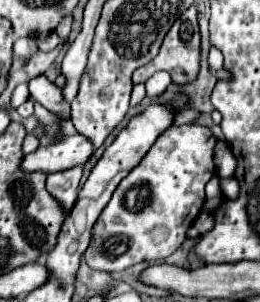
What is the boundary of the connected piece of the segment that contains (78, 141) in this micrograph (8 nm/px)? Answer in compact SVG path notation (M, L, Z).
M62 136L60 140L38 148L36 152L24 156L20 168L22 172L58 172L68 170L72 166L82 166L94 154L94 146L90 140L82 136Z

